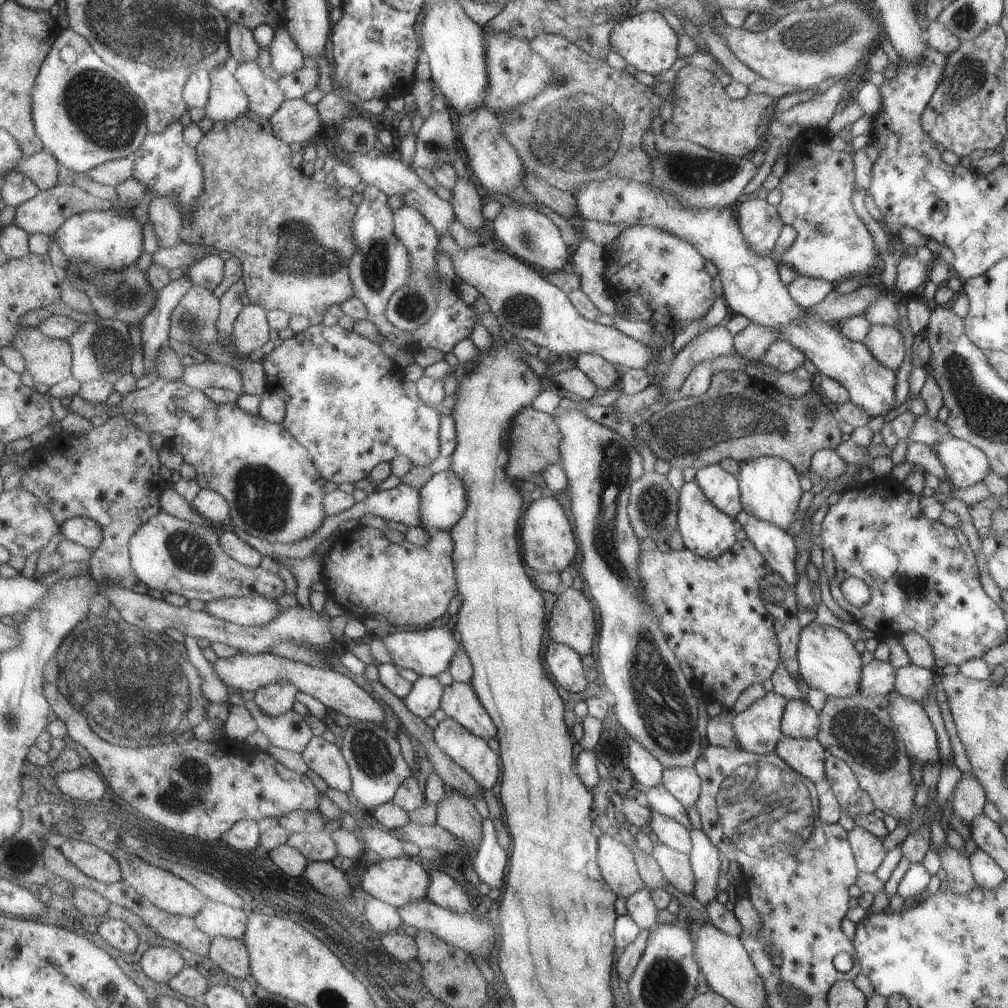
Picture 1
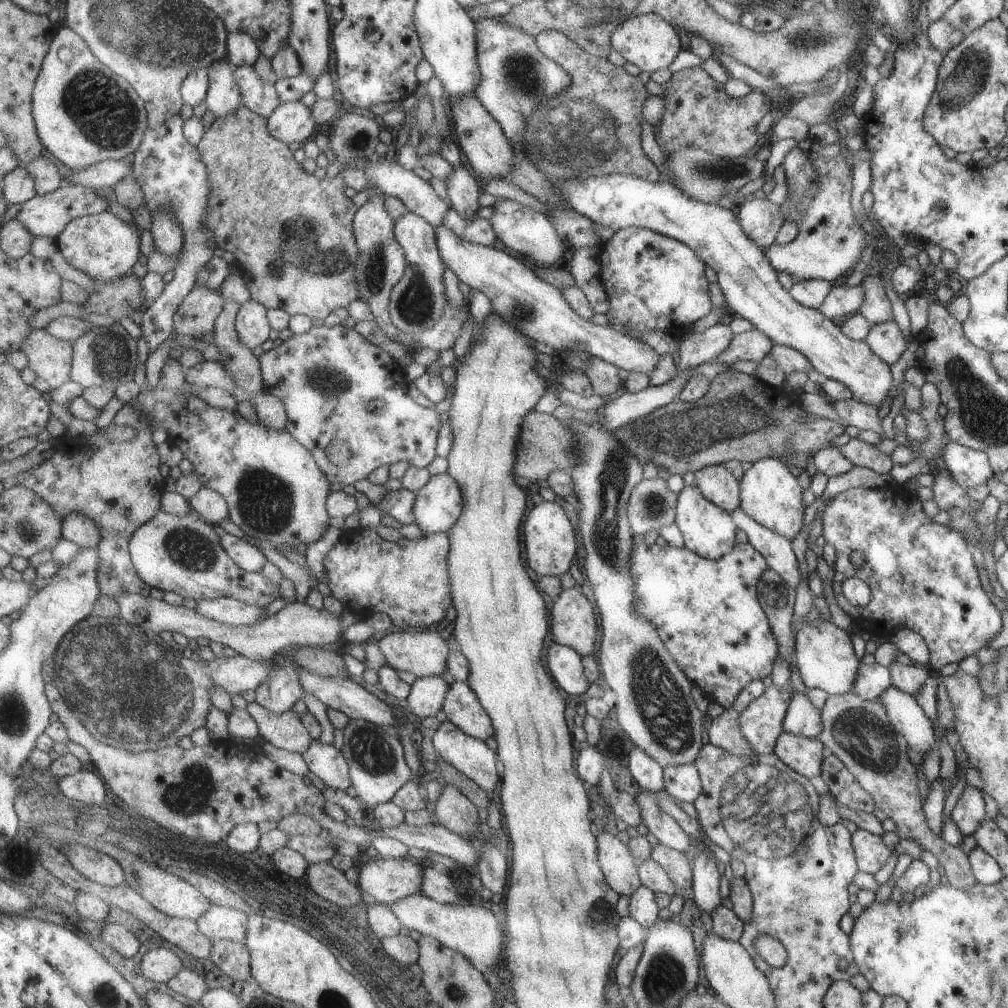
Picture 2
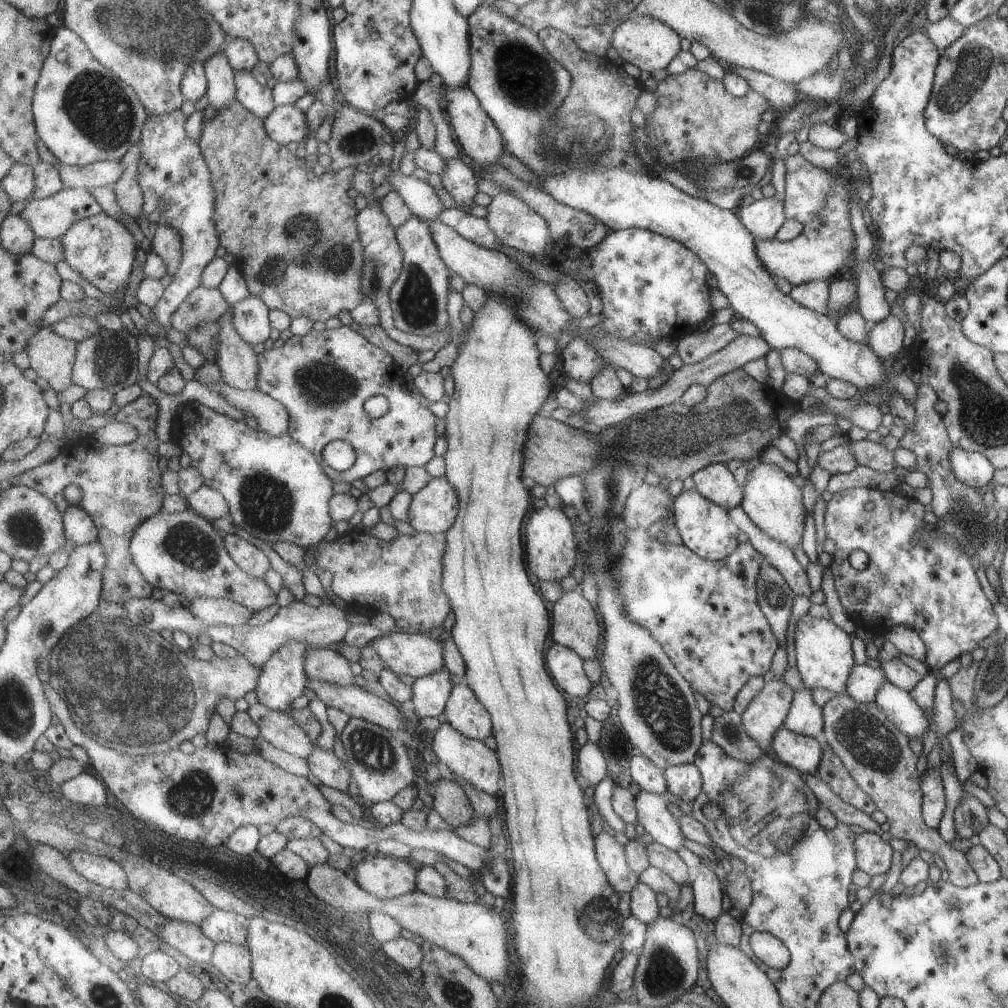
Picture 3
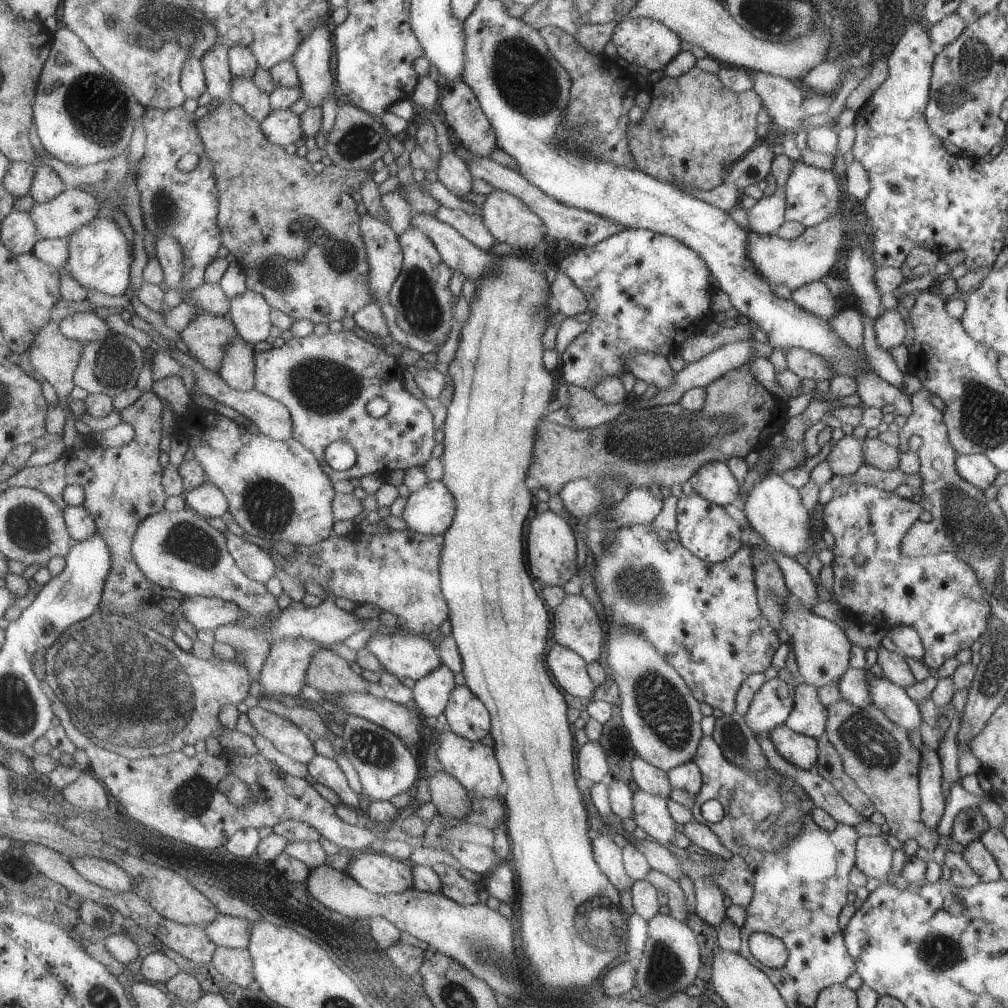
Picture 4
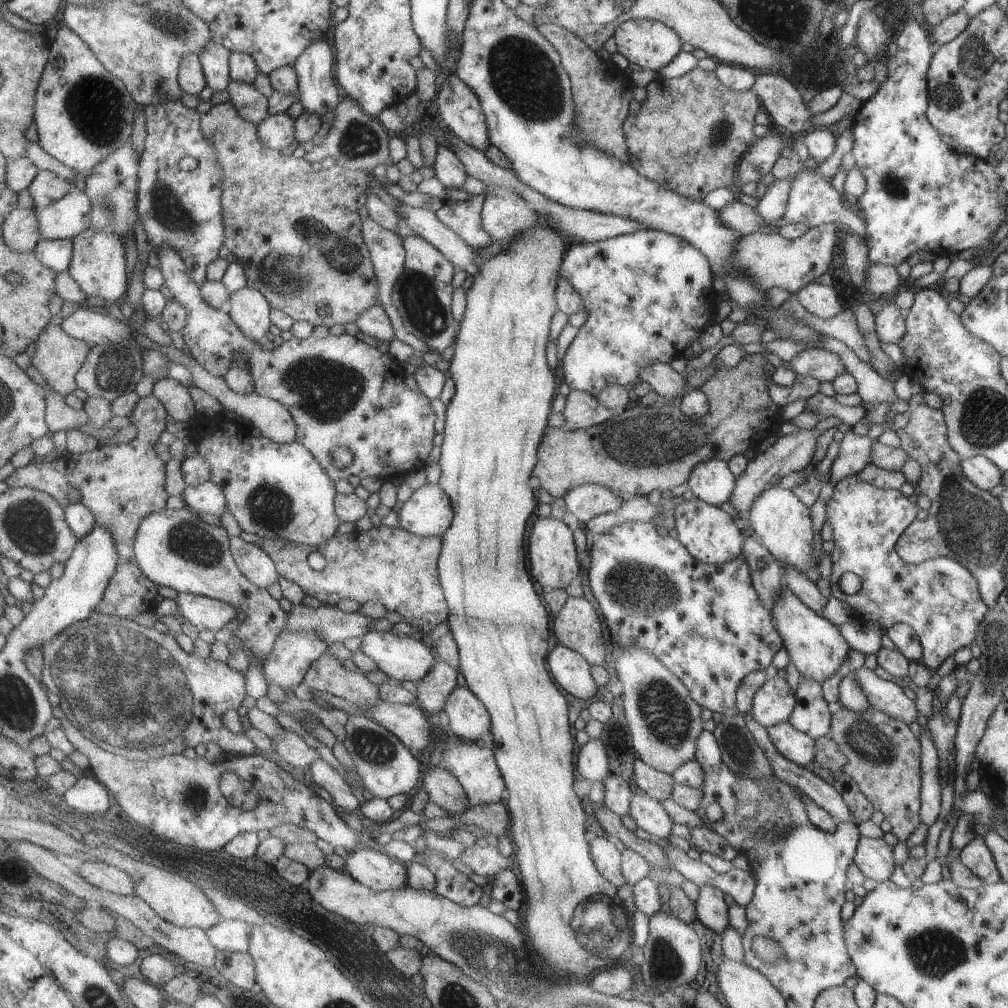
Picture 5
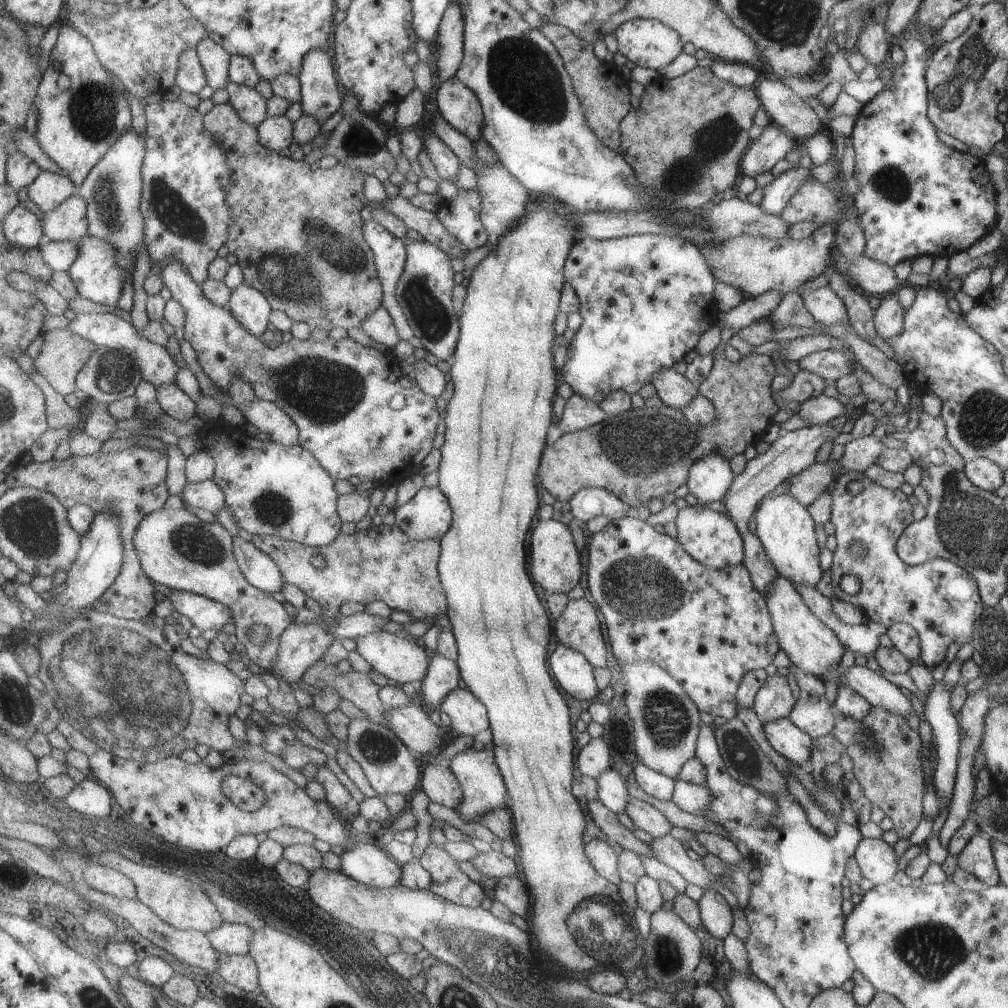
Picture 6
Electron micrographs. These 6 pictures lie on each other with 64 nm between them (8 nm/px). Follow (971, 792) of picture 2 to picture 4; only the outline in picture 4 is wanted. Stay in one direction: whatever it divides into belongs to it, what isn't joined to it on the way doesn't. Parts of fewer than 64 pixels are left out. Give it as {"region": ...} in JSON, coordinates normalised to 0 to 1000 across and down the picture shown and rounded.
{"region":[[[969,803],[955,804],[948,809],[942,831],[957,840],[972,832],[982,820],[980,813]]]}

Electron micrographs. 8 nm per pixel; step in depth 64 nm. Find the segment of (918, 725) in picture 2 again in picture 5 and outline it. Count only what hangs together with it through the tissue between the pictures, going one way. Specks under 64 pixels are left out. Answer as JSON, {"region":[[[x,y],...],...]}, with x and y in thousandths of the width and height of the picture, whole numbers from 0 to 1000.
{"region":[[[859,661],[846,664],[845,669],[865,701],[889,714],[897,715],[900,719],[910,714],[912,705],[909,697],[899,690],[897,683],[887,676],[871,672]]]}

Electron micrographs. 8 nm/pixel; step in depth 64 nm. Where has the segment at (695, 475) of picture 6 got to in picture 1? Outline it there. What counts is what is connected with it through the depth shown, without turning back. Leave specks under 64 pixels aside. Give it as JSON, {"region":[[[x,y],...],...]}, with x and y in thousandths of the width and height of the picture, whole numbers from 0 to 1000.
{"region":[[[713,460],[692,465],[689,477],[701,491],[702,496],[722,512],[728,513],[737,505],[731,473]]]}

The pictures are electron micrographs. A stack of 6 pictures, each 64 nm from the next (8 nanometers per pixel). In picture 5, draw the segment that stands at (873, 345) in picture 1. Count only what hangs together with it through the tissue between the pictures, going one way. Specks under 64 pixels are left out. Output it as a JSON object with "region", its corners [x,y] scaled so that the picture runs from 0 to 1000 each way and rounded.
{"region":[[[887,294],[880,296],[875,308],[868,313],[868,326],[873,339],[890,341],[899,331],[898,312],[895,309],[889,303]]]}

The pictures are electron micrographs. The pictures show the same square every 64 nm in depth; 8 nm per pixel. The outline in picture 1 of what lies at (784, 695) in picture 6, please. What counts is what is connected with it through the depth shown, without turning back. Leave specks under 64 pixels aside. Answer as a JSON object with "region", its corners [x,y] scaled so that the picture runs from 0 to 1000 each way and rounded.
{"region":[[[762,686],[731,707],[727,714],[727,725],[736,744],[751,749],[769,744],[777,729],[775,714],[782,695],[770,686]]]}

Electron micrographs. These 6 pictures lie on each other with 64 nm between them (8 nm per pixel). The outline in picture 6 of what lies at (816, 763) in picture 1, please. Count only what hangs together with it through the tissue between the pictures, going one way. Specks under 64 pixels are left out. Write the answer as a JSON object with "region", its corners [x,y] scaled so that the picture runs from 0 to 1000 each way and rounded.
{"region":[[[766,714],[757,718],[758,727],[766,742],[787,758],[794,759],[804,753],[807,733],[794,725],[784,714]]]}

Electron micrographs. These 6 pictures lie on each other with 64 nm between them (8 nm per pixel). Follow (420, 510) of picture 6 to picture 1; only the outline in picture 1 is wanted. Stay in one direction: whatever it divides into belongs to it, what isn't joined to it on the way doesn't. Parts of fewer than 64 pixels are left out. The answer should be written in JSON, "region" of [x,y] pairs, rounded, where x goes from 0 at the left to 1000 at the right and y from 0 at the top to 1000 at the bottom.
{"region":[[[447,465],[433,469],[418,489],[420,523],[429,530],[436,526],[447,527],[466,502],[461,476]]]}

